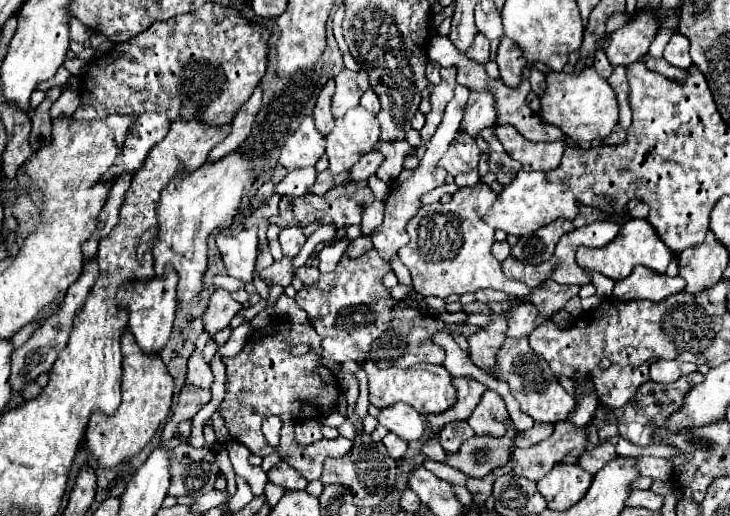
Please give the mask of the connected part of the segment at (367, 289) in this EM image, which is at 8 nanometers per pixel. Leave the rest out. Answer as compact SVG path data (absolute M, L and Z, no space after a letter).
M370 250L362 254L360 258L348 258L348 254L342 256L334 272L322 272L320 280L312 286L304 286L296 294L298 306L308 314L310 324L316 328L318 336L322 338L322 358L332 360L332 362L366 362L368 356L372 354L372 362L380 368L410 368L420 362L430 362L430 364L444 364L444 348L432 342L434 332L448 332L448 334L462 334L464 338L470 338L474 332L480 332L480 326L472 324L446 324L434 316L424 316L416 308L410 308L404 300L392 298L390 290L382 284L382 278L388 274L390 264L376 254L376 250Z

